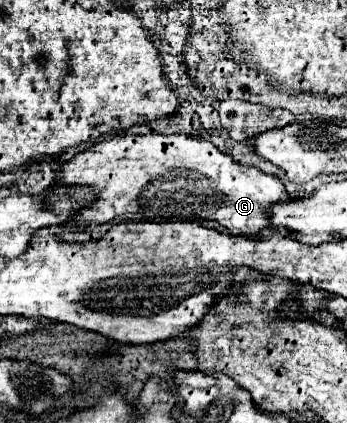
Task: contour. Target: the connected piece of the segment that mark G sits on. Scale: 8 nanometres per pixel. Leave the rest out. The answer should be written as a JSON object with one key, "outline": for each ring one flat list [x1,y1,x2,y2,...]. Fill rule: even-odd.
{"outline":[[184,134,108,138,60,166,54,182,54,186,86,184,90,190,96,190,96,202,84,206,84,210,68,222,70,228,82,232,112,222,120,214,140,212,150,220,218,220,236,236,260,238,260,232,270,228,268,210,274,204,292,200,278,176,264,174,252,166,240,166,212,142]]}

